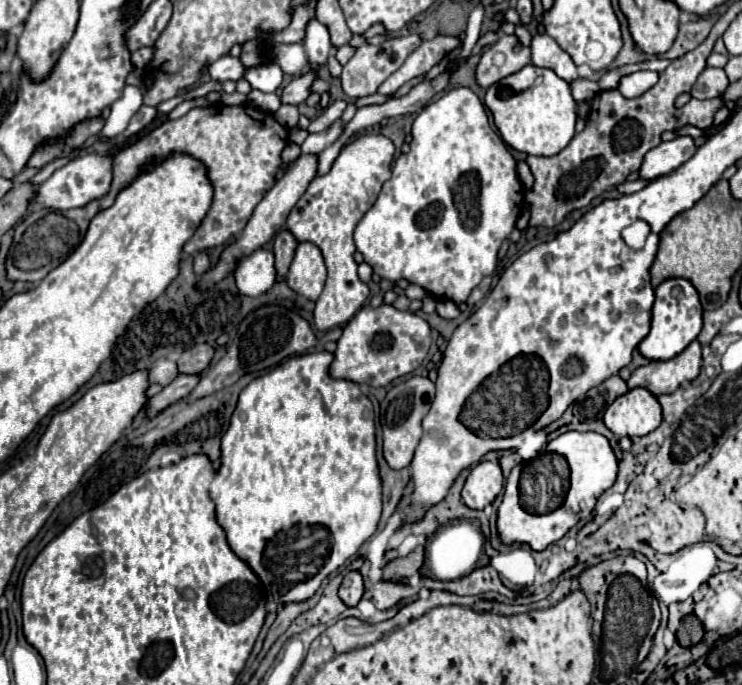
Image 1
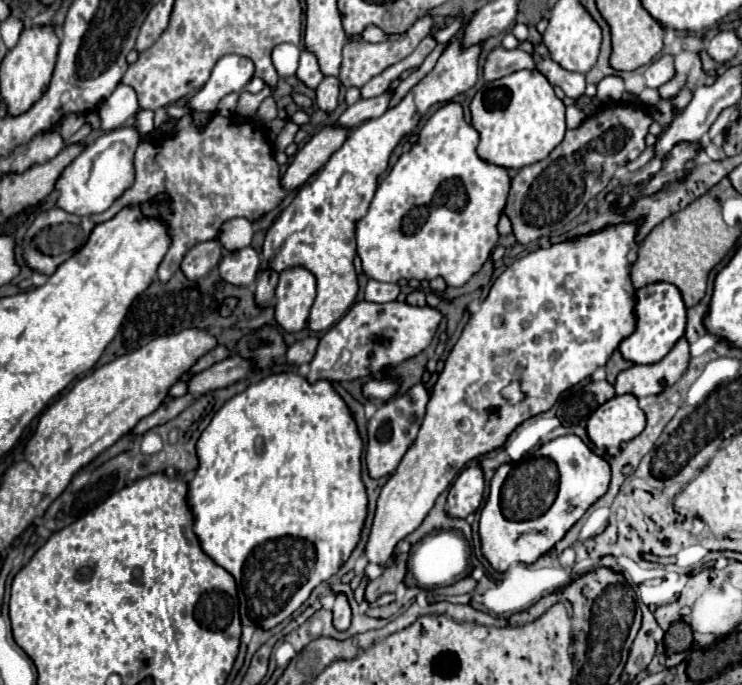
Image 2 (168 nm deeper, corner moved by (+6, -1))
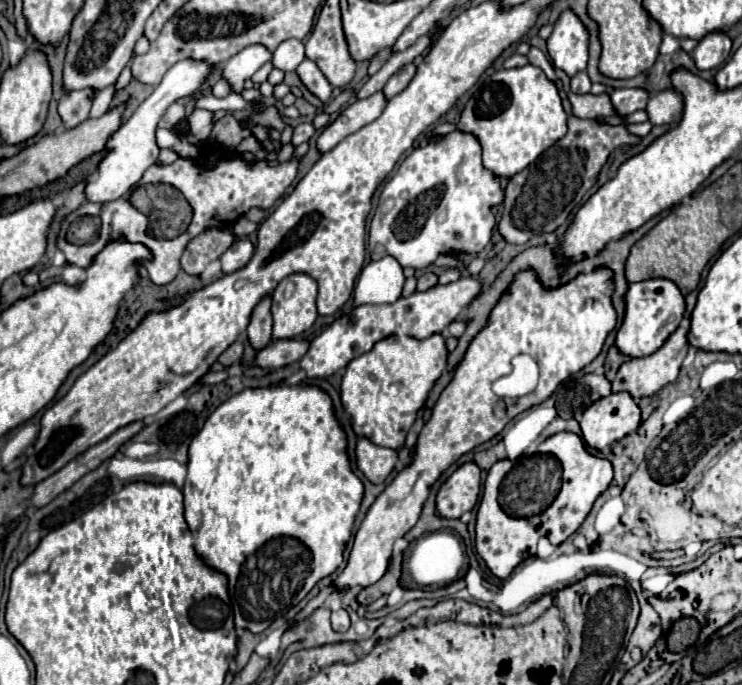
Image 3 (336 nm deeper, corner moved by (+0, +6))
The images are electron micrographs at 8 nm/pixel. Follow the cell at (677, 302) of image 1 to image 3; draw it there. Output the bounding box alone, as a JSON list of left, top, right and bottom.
[616,278,686,358]

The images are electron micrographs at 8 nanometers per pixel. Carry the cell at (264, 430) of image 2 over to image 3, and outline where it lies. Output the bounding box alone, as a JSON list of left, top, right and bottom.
[184,388,364,632]

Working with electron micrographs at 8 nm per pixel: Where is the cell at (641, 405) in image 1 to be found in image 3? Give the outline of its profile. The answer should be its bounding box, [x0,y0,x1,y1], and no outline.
[580,392,640,450]

